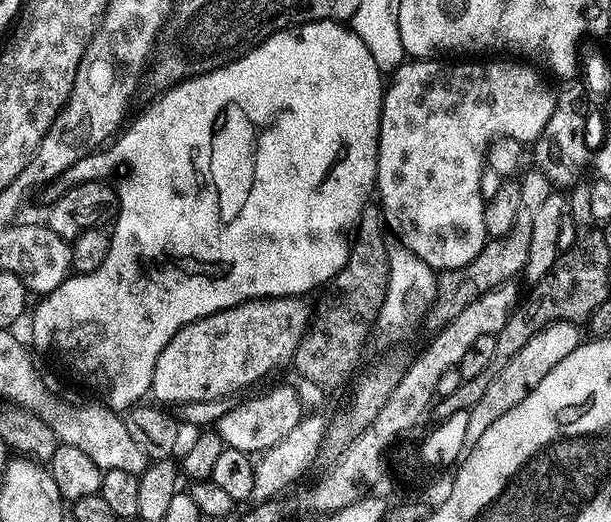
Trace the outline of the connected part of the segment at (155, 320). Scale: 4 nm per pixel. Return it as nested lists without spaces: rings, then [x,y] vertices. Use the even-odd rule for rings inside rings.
[[[308,20],[305,24],[285,28],[271,34],[250,52],[243,53],[238,60],[202,76],[193,76],[160,93],[154,99],[157,101],[104,149],[111,163],[121,164],[122,176],[122,180],[115,184],[120,203],[115,216],[117,236],[115,232],[115,242],[110,243],[107,258],[103,258],[95,270],[66,275],[58,288],[38,299],[41,301],[33,312],[32,347],[54,348],[87,383],[94,384],[105,395],[103,403],[106,408],[121,414],[150,395],[155,362],[163,346],[178,329],[224,308],[242,304],[244,300],[267,296],[304,297],[309,294],[305,292],[312,288],[320,284],[328,285],[339,270],[343,270],[349,257],[351,240],[348,235],[345,237],[345,231],[348,228],[350,231],[360,220],[361,211],[370,203],[377,186],[377,143],[381,133],[382,99],[383,74],[379,66],[375,66],[375,58],[371,58],[367,46],[363,46],[363,38],[359,38],[352,27],[336,20]]]

